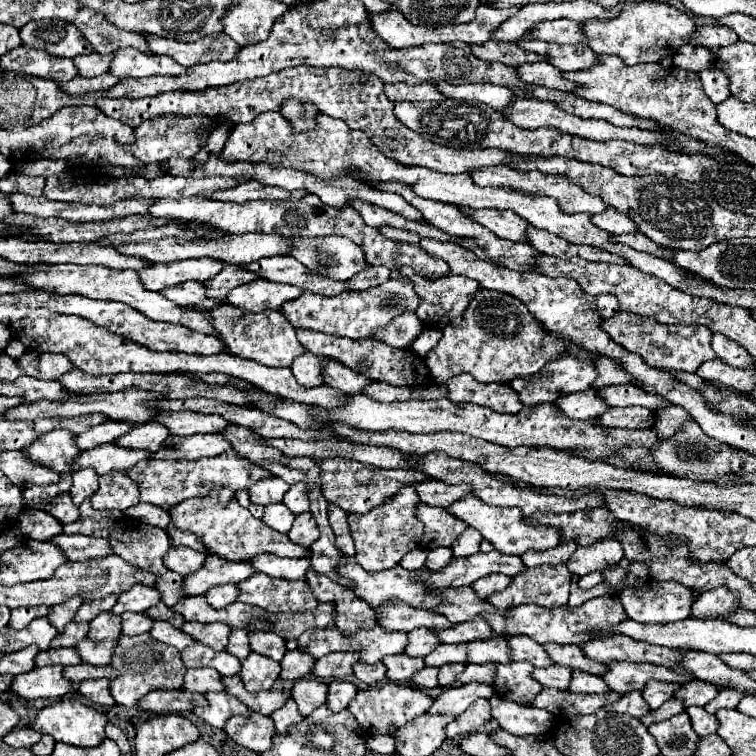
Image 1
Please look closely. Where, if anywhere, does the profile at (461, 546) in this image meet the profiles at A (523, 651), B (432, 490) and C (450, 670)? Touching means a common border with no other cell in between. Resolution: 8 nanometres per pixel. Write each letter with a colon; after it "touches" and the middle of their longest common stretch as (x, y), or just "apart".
A: apart
B: apart
C: apart

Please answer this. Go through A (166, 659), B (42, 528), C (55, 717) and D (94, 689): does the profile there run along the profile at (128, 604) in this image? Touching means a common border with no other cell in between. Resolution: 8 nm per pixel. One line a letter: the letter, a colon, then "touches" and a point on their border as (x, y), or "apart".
A: apart
B: apart
C: apart
D: apart

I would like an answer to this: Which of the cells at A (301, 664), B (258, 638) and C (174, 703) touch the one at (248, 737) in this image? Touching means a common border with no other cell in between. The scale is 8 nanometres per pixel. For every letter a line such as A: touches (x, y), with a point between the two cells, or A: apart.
A: apart
B: apart
C: apart

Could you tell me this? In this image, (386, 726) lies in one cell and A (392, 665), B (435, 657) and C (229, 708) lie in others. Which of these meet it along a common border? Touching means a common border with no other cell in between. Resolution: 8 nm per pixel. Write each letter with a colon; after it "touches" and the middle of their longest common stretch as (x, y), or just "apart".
A: touches (398, 682)
B: apart
C: apart

